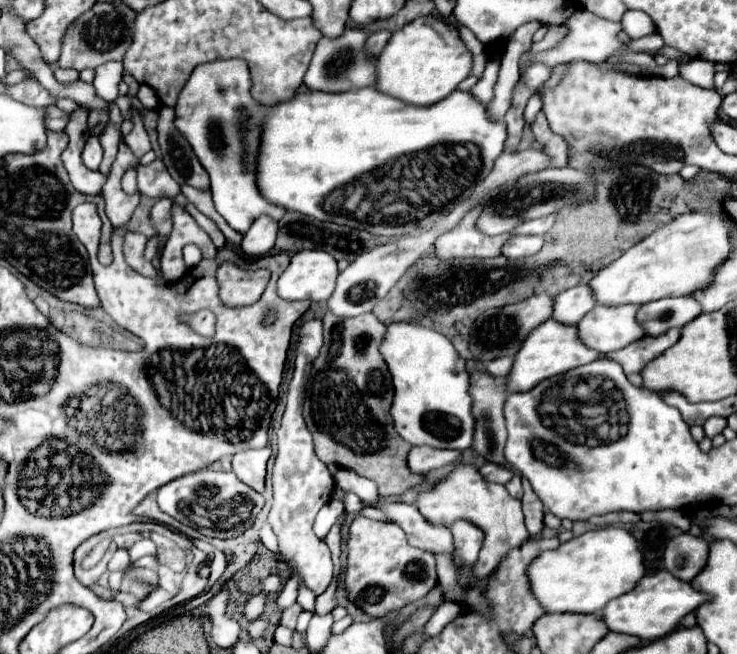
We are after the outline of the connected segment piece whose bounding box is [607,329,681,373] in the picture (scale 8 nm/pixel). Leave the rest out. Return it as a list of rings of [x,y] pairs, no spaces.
[[[669,329],[667,333],[663,333],[659,337],[641,337],[639,341],[631,343],[625,349],[615,351],[607,357],[617,361],[625,373],[639,373],[647,361],[655,359],[659,353],[663,353],[665,349],[675,345],[679,335],[681,335],[681,329]]]

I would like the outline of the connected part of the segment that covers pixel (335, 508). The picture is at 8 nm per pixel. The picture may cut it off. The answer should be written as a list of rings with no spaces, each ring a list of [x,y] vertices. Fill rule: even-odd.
[[[333,498],[320,509],[313,525],[313,531],[319,539],[326,537],[342,512],[344,504]]]

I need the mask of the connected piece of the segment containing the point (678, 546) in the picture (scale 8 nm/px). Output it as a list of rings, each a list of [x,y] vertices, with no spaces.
[[[691,533],[677,535],[669,539],[663,551],[663,563],[669,573],[679,577],[681,581],[691,581],[707,561],[707,541],[699,539]]]

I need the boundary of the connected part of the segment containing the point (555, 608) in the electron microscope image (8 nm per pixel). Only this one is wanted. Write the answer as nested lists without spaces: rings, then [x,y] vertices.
[[[599,527],[535,557],[527,567],[531,593],[547,613],[599,613],[611,599],[627,593],[643,577],[643,555],[631,533]]]

